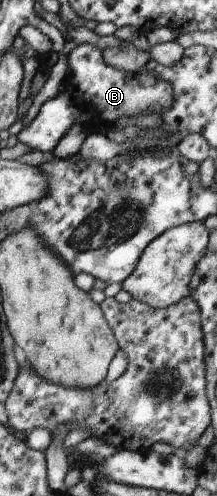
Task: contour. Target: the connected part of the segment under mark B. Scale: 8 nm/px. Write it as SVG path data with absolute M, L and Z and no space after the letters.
M79 44L70 50L67 55L67 71L58 93L41 104L35 118L26 128L20 129L16 138L18 143L26 144L30 151L51 152L54 150L58 140L68 132L73 124L84 126L87 134L104 133L120 117L130 117L136 114L144 115L151 112L166 112L166 108L170 108L172 102L174 102L174 90L172 90L170 84L164 82L164 80L158 80L144 66L136 71L129 72L112 68L112 66L104 64L99 48L91 44Z

